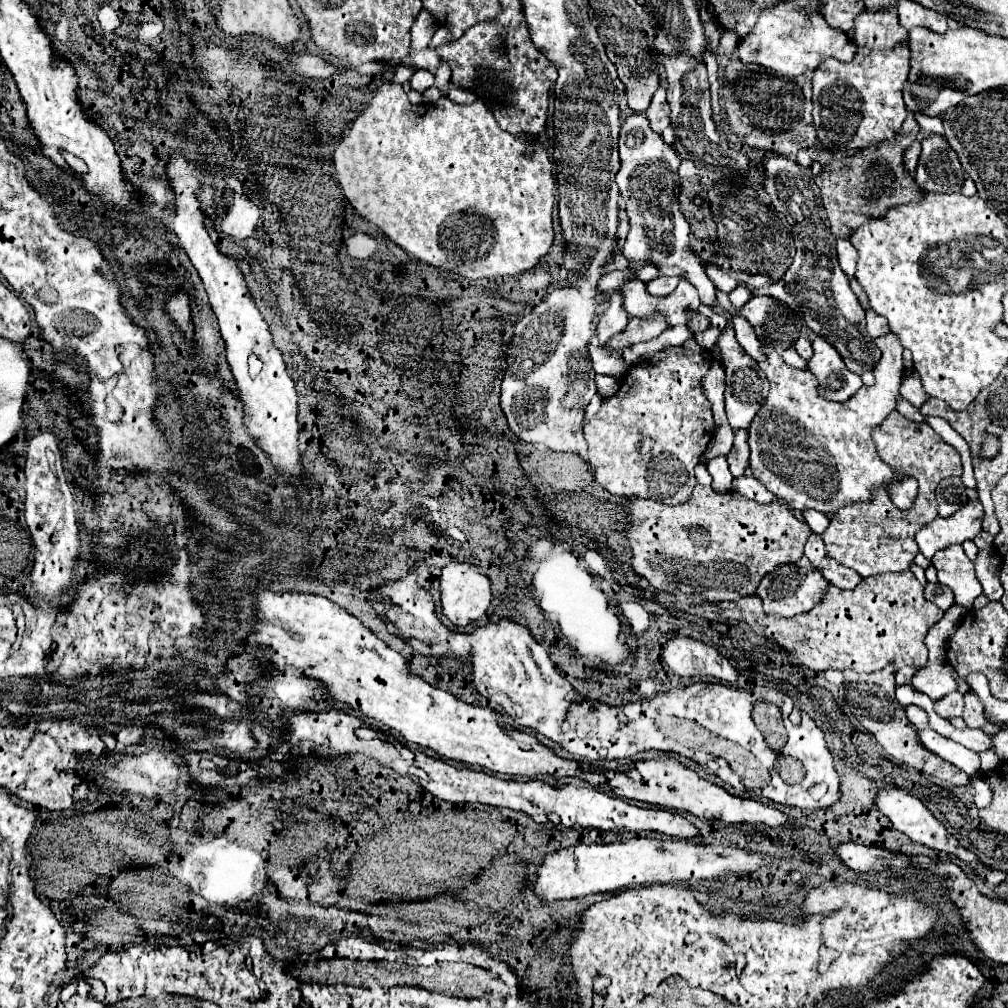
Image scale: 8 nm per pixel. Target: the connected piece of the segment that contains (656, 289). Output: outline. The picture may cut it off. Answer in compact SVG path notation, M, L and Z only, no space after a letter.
M658 276L654 280L650 280L648 284L648 292L652 296L658 296L658 298L664 298L664 296L670 296L676 286L678 286L678 278L670 278L670 276Z

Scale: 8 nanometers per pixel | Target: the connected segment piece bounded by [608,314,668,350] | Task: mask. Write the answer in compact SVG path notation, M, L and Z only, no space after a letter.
M652 314L652 318L630 318L626 330L622 334L614 336L608 342L608 346L614 350L622 350L622 348L632 346L636 342L654 340L664 330L668 330L668 326L666 326L666 318L662 318L662 314Z

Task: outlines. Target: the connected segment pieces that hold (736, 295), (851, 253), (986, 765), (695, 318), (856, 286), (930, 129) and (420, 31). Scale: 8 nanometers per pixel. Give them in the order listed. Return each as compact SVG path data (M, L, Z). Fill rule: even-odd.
M738 284L738 288L730 292L730 300L732 300L732 304L734 304L736 308L742 308L744 302L750 300L750 298L752 298L752 290L748 290L744 284Z
M838 240L836 242L836 248L838 248L838 258L840 258L840 268L852 276L856 272L856 262L858 262L858 252L856 248L852 246L850 240Z
M993 750L983 751L979 753L981 766L983 772L991 771L1000 764L1000 760Z
M690 310L690 318L686 320L686 326L690 328L692 334L700 334L700 332L704 332L704 330L710 328L710 320L704 314Z
M852 277L849 279L850 282L850 287L854 294L856 294L856 297L858 298L861 306L865 309L868 310L870 309L870 304L869 304L869 299L864 291L863 287L859 284L857 279L855 277Z
M916 114L916 120L920 124L922 134L944 134L944 126L942 126L942 118L940 116Z
M422 10L418 14L412 30L410 30L410 34L412 34L412 44L410 44L412 50L424 50L424 48L428 48L436 28L438 28L438 22L426 10Z

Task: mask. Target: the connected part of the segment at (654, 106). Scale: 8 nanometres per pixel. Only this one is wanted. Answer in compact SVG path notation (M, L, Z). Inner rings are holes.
M666 82L660 84L660 88L656 90L652 104L646 110L646 116L650 120L650 126L654 132L662 134L668 126L670 126L670 108L666 102Z

